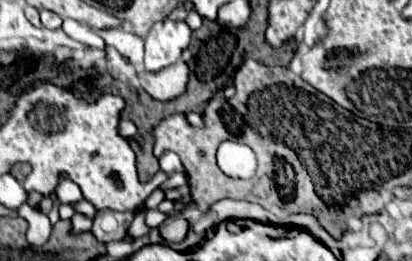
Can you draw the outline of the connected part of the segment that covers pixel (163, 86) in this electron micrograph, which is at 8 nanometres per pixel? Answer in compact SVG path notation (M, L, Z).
M180 59L174 65L160 69L158 73L142 71L140 73L140 83L142 83L142 89L148 95L152 95L154 99L158 99L158 101L176 99L186 89L186 83L188 83L188 67Z

